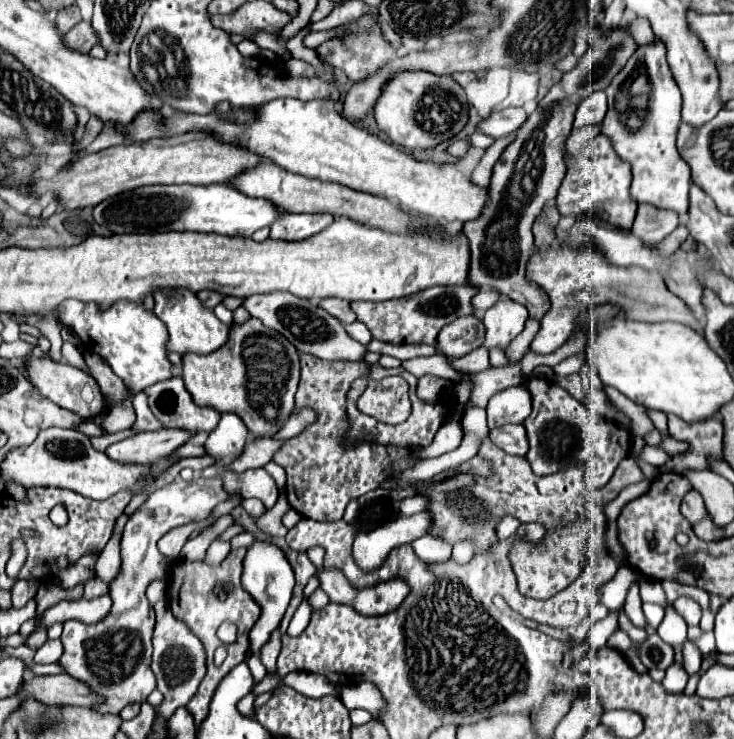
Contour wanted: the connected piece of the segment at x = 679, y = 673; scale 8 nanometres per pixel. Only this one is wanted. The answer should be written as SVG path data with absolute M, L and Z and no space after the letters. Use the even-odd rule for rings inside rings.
M672 664L666 670L666 678L662 680L662 684L664 684L664 688L668 692L682 692L686 682L688 682L688 674L686 674L686 670L680 664Z

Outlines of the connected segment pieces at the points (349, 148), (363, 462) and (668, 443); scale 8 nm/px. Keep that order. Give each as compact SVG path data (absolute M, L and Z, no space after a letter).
M274 98L256 110L254 120L238 124L230 120L232 106L228 102L216 104L216 112L208 116L186 114L186 116L164 116L156 110L140 112L130 124L116 126L128 142L146 142L154 138L170 138L186 132L208 132L214 134L222 144L238 144L248 152L268 158L280 168L326 182L344 184L348 188L382 194L396 198L402 208L436 218L440 222L468 222L478 218L488 200L488 190L478 188L466 178L454 164L438 166L434 162L420 162L398 150L394 144L380 140L378 136L346 122L330 98L324 100L296 100L296 98Z
M300 356L302 376L296 392L296 408L304 406L316 410L316 422L304 428L298 436L286 440L272 456L276 464L286 470L286 498L288 504L304 518L318 522L342 520L346 508L346 496L362 496L368 490L378 488L388 476L402 468L412 466L416 460L414 450L402 452L402 448L382 448L374 444L348 446L344 436L348 432L346 420L346 392L354 378L366 374L366 362L328 362L316 356Z
M664 438L660 444L658 444L658 448L662 448L666 454L670 454L670 456L674 456L674 454L680 454L680 452L684 452L686 450L686 444L684 442L676 442L674 438Z

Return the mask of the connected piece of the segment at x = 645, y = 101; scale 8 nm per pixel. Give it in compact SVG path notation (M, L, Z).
M656 40L652 46L640 46L606 88L606 96L608 112L602 122L602 134L610 138L614 152L632 166L632 198L638 204L652 204L664 210L670 208L684 218L688 212L690 168L676 150L682 94L666 64L664 44Z

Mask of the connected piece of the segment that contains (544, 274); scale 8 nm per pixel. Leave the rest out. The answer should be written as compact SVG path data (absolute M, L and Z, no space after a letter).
M534 246L534 252L526 266L526 280L536 282L550 298L550 310L540 322L540 330L532 342L532 350L538 354L550 354L556 348L560 348L574 330L574 320L578 318L578 312L584 312L592 302L604 304L604 302L616 302L622 306L626 318L630 320L642 320L642 322L680 322L690 326L694 332L704 334L702 324L694 318L692 310L684 300L674 296L662 276L658 272L650 272L638 266L616 266L608 262L602 252L582 246L582 248L568 248L568 246L556 246L550 250L540 250Z

